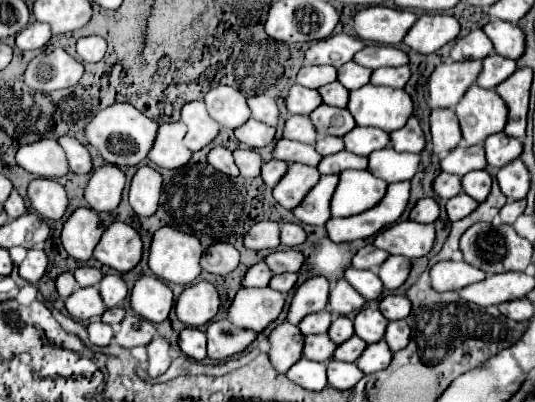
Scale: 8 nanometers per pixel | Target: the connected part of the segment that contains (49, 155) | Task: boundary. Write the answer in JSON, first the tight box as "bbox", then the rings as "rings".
{"bbox":[16,139,70,179],"rings":[[[40,139],[32,145],[20,147],[16,161],[28,173],[44,179],[58,179],[70,173],[66,153],[56,139]]]}

